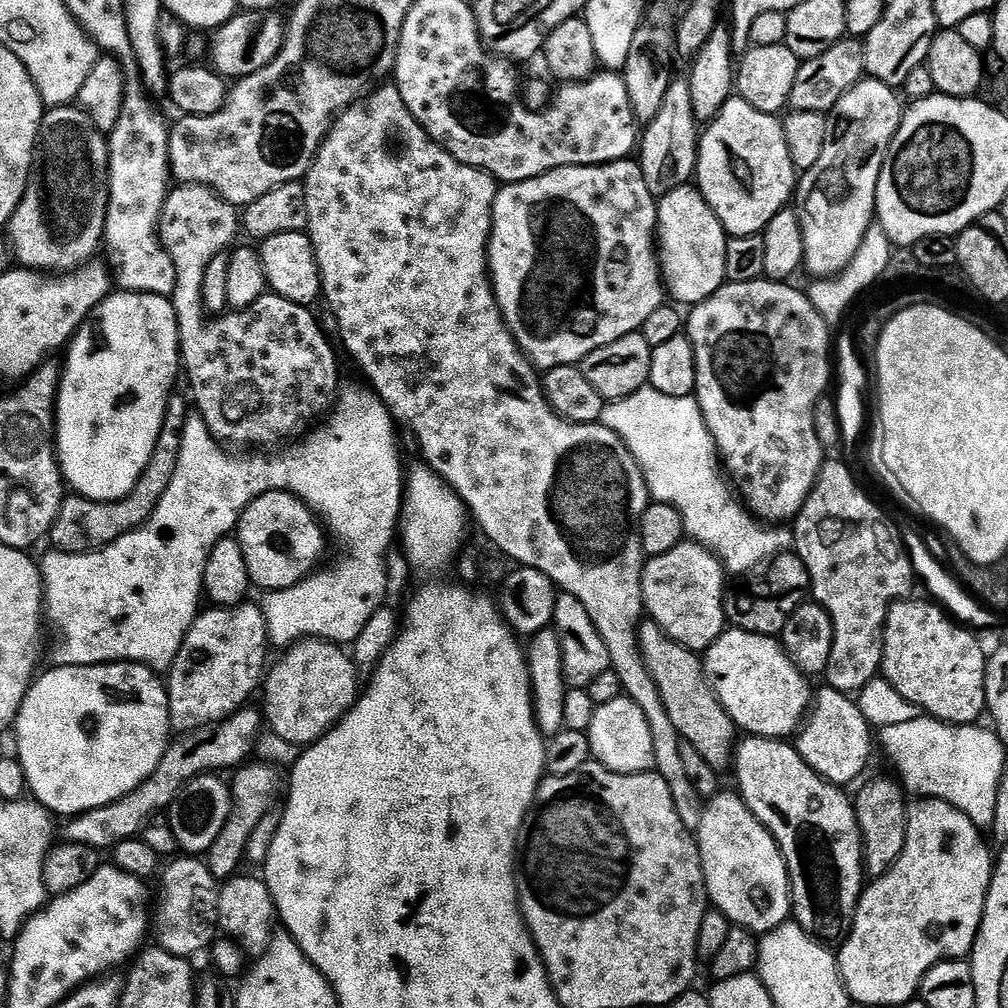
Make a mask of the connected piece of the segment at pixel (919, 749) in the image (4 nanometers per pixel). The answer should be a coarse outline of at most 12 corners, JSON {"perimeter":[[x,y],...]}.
{"perimeter":[[921,714],[879,729],[913,797],[994,822],[1006,745]]}

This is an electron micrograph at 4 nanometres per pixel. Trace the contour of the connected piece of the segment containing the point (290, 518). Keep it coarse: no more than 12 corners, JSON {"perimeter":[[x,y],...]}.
{"perimeter":[[289,492],[254,498],[234,539],[253,585],[309,575],[326,544]]}

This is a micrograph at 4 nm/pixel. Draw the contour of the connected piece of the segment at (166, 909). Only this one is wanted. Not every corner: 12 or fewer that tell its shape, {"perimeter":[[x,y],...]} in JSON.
{"perimeter":[[180,856],[162,876],[157,945],[185,958],[215,941],[218,882]]}

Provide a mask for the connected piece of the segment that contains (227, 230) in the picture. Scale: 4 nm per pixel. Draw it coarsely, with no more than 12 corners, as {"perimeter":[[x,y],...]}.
{"perimeter":[[201,184],[169,191],[160,244],[186,274],[229,249],[242,220]]}

